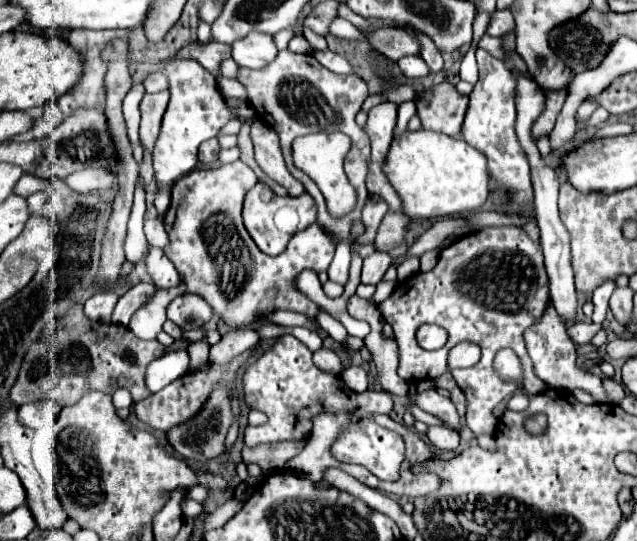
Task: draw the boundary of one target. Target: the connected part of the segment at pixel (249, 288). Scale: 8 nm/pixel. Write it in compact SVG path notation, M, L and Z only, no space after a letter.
M241 160L211 170L193 170L175 182L171 206L163 218L169 234L165 256L177 268L181 282L175 288L157 288L155 294L133 314L129 330L135 336L149 340L155 338L163 328L163 320L167 318L165 312L169 302L187 292L201 296L229 328L245 328L269 322L267 316L275 310L293 310L307 316L317 316L321 312L321 306L309 300L295 286L301 266L291 264L291 254L335 254L337 244L333 236L315 222L305 228L305 232L297 232L291 238L287 252L279 256L263 254L247 234L241 220L243 196L255 182L255 172Z

